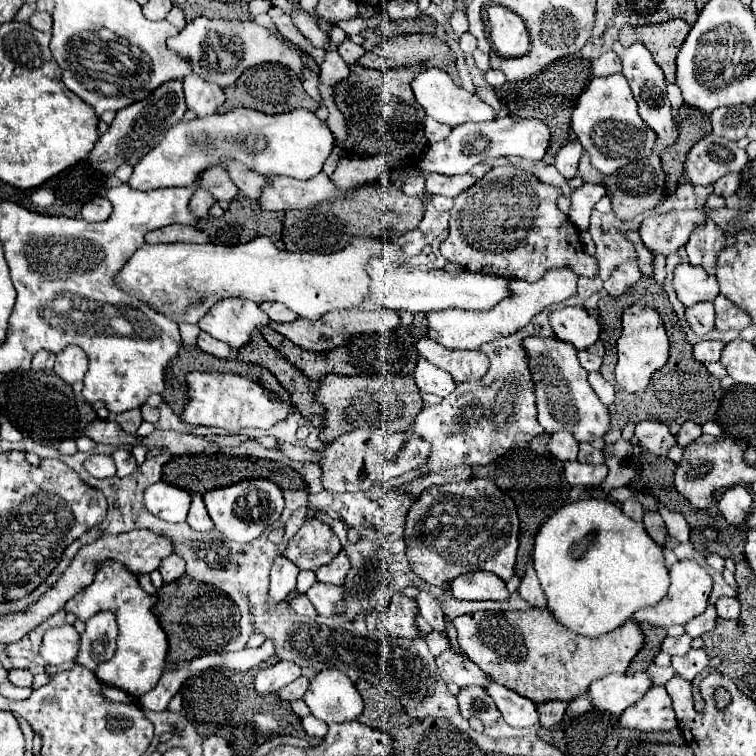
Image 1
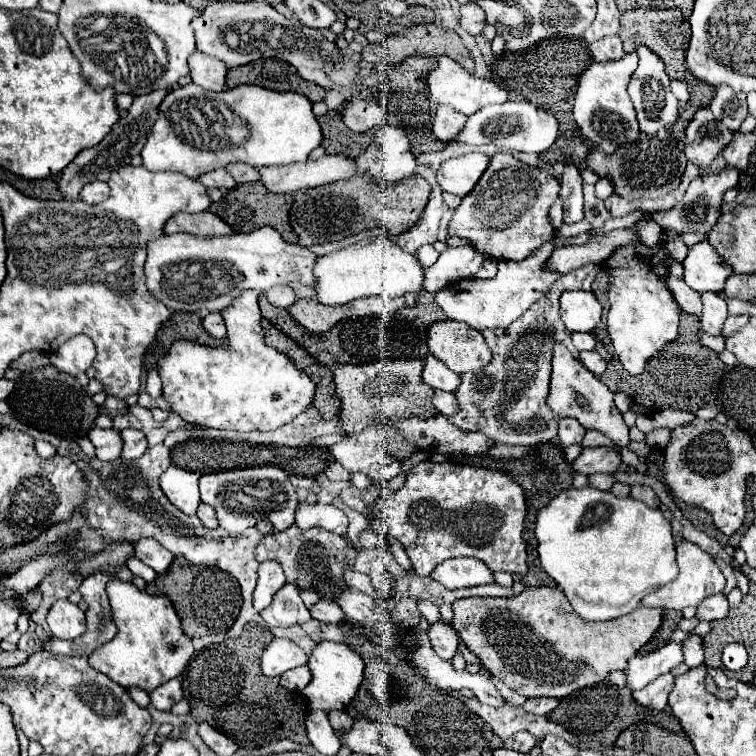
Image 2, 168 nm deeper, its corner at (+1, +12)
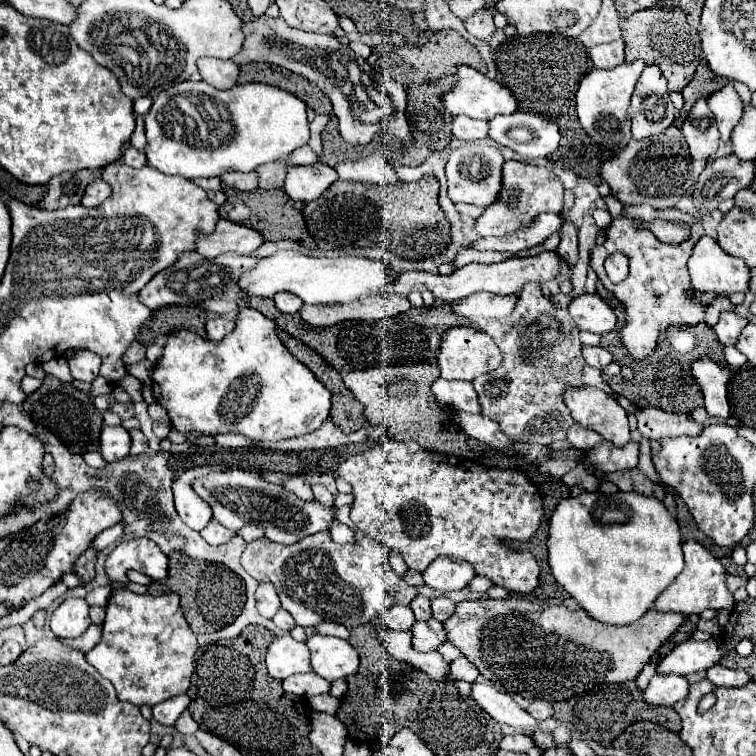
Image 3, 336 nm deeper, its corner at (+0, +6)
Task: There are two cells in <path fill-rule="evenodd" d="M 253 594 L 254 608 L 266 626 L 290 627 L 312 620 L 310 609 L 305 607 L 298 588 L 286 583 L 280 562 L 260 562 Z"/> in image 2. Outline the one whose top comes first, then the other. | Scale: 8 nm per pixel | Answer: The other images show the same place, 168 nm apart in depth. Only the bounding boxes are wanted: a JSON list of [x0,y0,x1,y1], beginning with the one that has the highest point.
[[254,560,286,613],[260,583,312,627]]

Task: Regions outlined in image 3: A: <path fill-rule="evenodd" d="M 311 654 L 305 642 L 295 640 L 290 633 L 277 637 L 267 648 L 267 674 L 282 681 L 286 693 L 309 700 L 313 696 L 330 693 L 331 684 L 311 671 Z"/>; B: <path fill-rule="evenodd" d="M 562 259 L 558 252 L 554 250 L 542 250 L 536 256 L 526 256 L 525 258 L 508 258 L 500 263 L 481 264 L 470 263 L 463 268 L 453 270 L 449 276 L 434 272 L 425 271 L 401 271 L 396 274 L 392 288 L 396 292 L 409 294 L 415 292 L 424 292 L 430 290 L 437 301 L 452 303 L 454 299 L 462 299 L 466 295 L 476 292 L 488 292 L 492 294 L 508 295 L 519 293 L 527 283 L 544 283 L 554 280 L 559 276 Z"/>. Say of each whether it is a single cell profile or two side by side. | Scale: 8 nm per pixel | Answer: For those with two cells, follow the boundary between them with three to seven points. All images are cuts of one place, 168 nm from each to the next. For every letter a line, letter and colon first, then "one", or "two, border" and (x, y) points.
A: two, border (310, 671), (289, 675), (282, 681)
B: one

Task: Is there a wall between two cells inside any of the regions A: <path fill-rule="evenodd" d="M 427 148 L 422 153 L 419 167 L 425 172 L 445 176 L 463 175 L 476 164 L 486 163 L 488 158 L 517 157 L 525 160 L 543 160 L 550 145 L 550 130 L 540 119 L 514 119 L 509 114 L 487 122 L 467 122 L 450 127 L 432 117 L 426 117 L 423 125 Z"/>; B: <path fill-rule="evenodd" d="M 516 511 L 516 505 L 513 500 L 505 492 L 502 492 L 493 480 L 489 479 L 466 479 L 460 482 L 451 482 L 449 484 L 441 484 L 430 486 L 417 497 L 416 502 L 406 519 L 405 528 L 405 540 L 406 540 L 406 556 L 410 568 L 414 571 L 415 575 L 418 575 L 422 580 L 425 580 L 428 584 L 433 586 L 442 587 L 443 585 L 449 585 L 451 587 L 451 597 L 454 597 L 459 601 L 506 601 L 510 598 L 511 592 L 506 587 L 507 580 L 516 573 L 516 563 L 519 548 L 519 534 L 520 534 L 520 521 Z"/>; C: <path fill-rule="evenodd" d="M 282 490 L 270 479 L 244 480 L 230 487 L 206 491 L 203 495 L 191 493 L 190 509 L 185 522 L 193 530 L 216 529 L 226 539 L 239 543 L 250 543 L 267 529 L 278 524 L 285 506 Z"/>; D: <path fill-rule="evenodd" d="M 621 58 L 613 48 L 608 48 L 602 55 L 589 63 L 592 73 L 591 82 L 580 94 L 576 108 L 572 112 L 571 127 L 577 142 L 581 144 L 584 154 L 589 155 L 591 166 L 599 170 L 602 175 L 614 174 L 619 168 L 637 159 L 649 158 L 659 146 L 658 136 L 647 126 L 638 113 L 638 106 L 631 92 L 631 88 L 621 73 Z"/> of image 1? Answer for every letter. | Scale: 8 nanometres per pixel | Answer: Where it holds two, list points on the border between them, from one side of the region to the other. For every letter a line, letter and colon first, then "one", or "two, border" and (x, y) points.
A: two, border (452, 127), (443, 139), (427, 143)
B: two, border (506, 581), (491, 571), (478, 569), (461, 573), (448, 584)
C: two, border (203, 495), (203, 504), (215, 528)
D: two, border (620, 73), (606, 75), (592, 77)

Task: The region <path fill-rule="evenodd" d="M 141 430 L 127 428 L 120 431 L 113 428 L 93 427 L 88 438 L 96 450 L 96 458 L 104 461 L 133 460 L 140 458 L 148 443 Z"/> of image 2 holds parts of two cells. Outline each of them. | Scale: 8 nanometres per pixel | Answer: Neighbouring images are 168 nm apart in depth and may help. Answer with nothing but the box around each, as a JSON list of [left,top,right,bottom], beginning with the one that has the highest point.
[[88,427,123,461],[120,428,148,460]]

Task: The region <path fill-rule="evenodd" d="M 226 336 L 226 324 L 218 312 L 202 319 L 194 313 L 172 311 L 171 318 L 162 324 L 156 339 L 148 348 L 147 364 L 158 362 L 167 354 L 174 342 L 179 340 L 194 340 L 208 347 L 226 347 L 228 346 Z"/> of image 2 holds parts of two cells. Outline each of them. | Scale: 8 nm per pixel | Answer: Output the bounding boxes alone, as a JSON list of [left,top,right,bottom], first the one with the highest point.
[[147,311,227,364],[202,312,227,339]]

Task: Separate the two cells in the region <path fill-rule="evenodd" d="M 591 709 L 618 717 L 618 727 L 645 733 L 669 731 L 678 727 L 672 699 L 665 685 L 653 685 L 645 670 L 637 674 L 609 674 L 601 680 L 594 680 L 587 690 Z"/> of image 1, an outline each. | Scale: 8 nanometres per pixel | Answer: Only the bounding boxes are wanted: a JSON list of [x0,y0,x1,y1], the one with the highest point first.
[[587,670,653,717],[617,685,678,733]]

